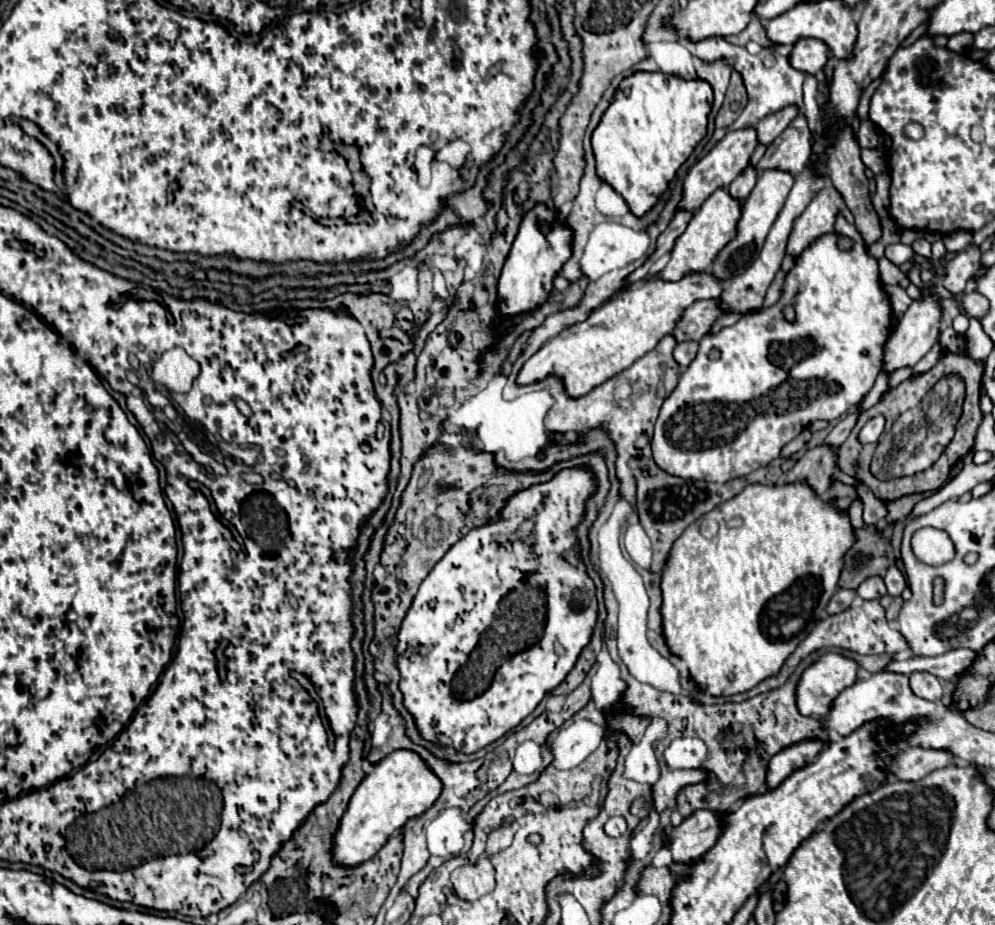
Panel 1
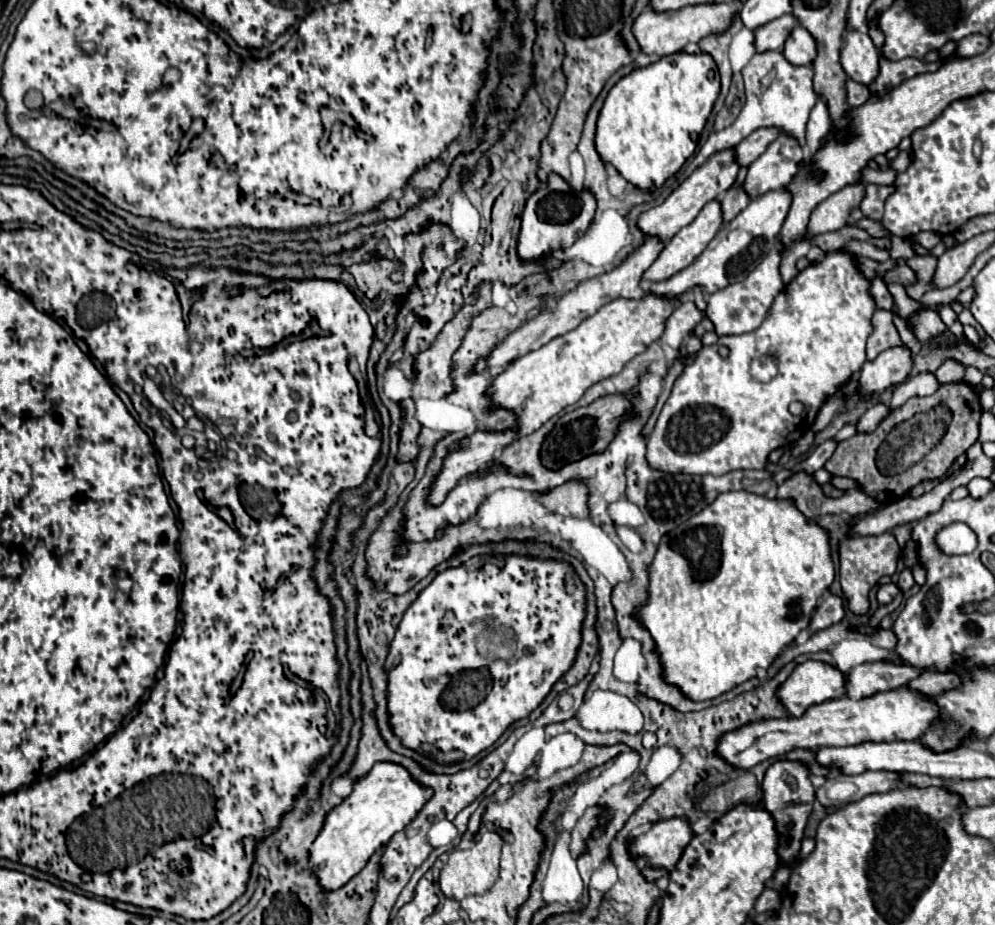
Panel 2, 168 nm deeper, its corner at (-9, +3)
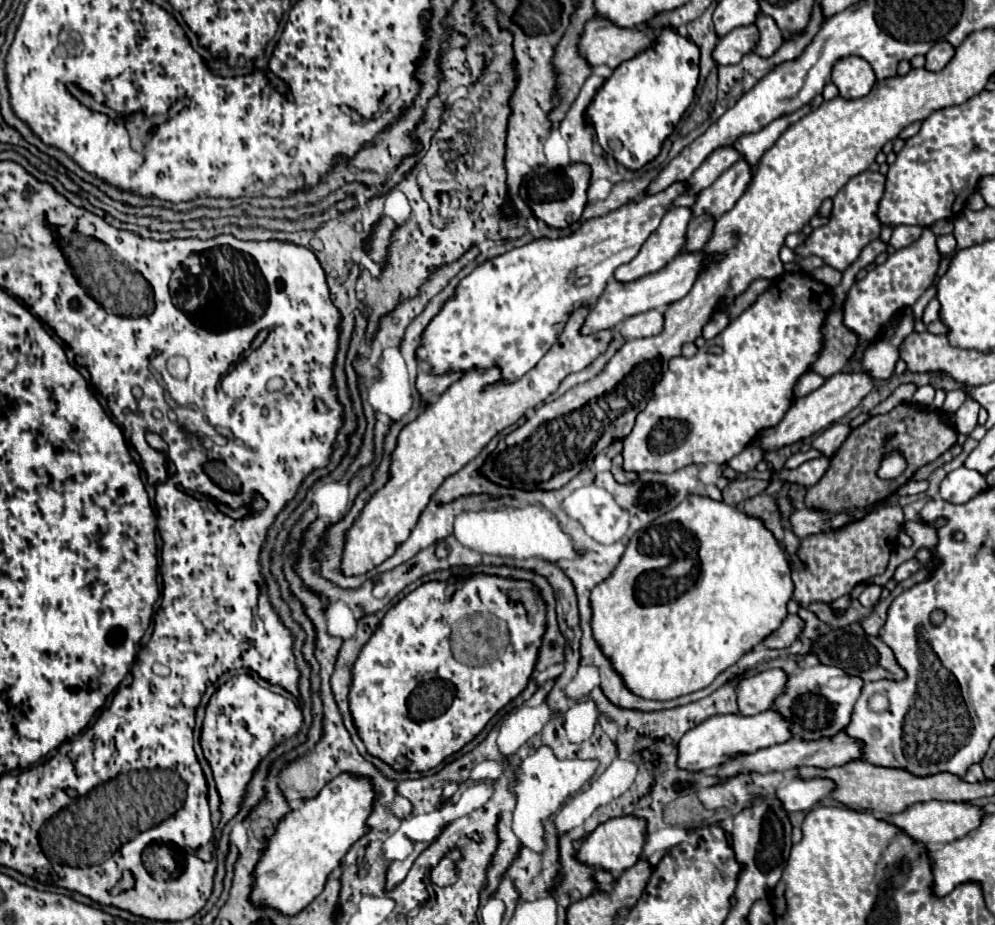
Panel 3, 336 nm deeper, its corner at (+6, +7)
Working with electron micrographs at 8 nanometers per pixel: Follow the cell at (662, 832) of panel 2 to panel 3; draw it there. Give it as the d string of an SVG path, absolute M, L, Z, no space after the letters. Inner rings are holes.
M620 817L620 819L610 819L602 825L598 825L592 833L588 833L580 847L576 847L574 857L580 863L586 863L590 867L602 867L604 871L610 871L612 875L620 875L620 871L632 867L644 849L644 819L636 819L636 817Z

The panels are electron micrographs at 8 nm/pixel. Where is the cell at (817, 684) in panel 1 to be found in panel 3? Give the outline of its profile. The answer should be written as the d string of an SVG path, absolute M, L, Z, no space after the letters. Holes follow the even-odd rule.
M780 669L762 671L742 679L736 685L736 703L740 715L758 715L762 711L772 709L772 699L780 695L780 687L784 687L784 679L786 673Z

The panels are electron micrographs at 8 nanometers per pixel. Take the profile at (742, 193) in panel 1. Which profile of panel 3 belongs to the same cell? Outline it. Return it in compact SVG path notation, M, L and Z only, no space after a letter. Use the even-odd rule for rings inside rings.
M702 215L700 219L692 219L686 229L686 241L682 251L700 253L704 249L704 243L712 235L712 227L714 227L714 219L708 219L708 215Z

